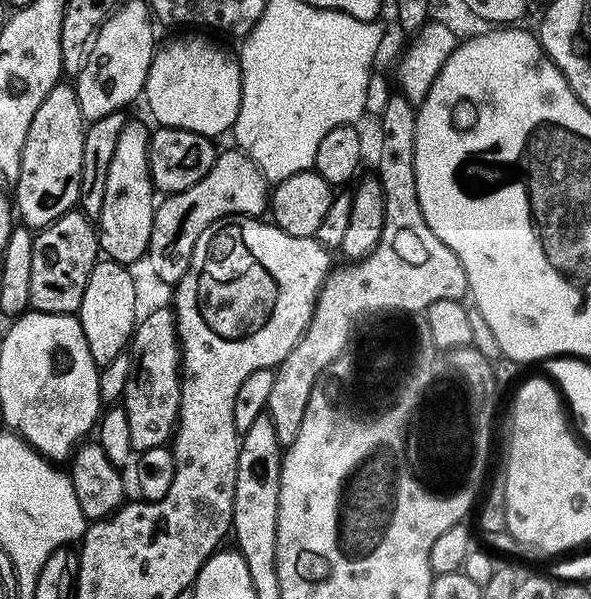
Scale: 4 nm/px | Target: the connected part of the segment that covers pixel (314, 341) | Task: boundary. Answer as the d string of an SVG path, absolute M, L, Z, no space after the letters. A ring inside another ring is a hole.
M385 131L385 144L382 150L381 163L377 166L377 176L383 185L385 195L390 199L387 203L387 231L381 235L381 244L366 258L366 260L348 264L347 270L336 268L327 282L323 284L323 290L319 293L319 302L315 305L315 314L309 323L307 332L293 347L290 355L279 364L275 374L275 386L273 395L269 395L269 407L267 413L270 414L273 423L276 425L277 435L283 447L291 446L301 434L302 424L305 422L306 412L311 405L311 394L315 392L317 383L326 372L327 368L334 363L341 354L348 352L355 324L366 315L371 313L419 313L426 314L427 309L433 303L442 301L463 301L468 296L467 276L465 267L461 259L452 249L445 247L441 239L429 227L425 219L425 211L416 208L415 229L419 234L411 233L411 225L407 222L407 216L413 209L413 195L417 194L417 183L413 179L399 181L394 185L395 177L399 177L403 172L407 175L414 174L417 163L417 131L413 133L391 133Z

